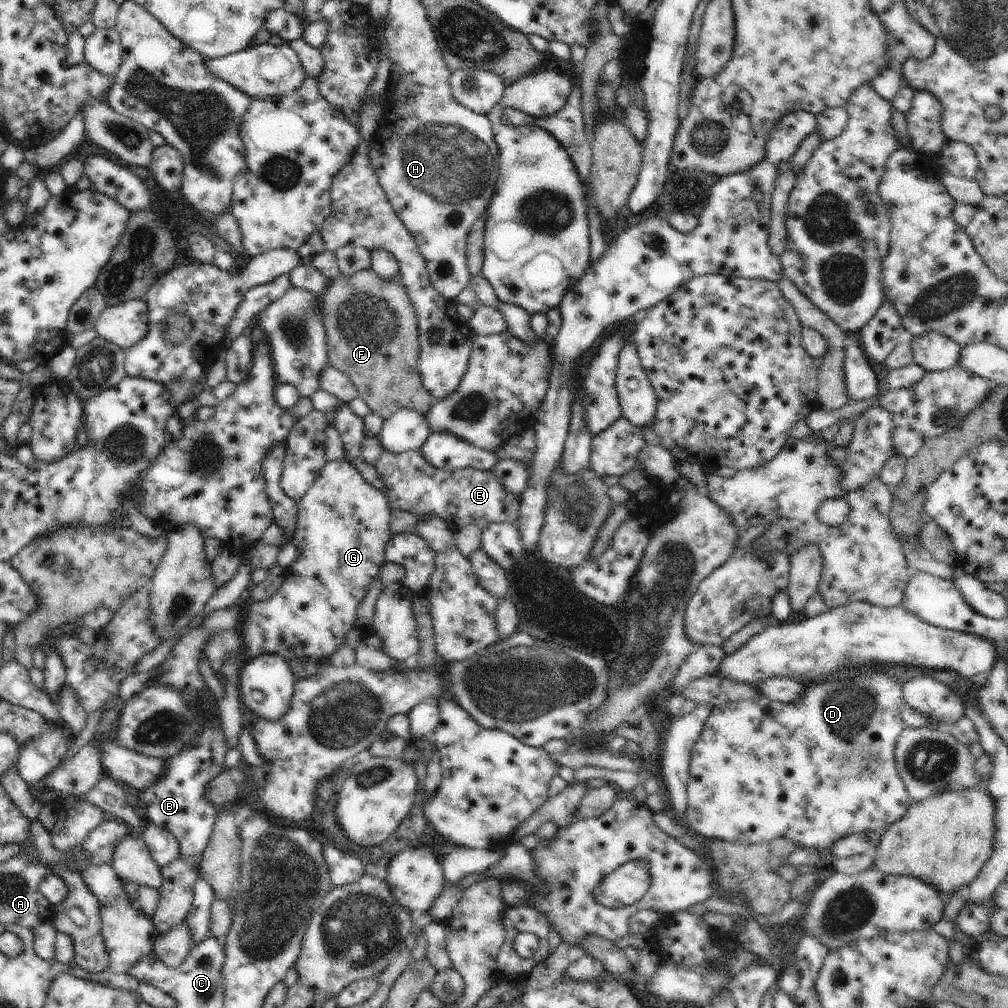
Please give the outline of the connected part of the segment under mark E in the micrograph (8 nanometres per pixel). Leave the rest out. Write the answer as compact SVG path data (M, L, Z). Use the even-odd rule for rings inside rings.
M420 449L402 454L383 450L375 467L388 485L386 496L392 512L436 515L454 530L472 523L485 529L491 524L517 522L520 498L507 493L491 471L466 467L451 473L428 464Z

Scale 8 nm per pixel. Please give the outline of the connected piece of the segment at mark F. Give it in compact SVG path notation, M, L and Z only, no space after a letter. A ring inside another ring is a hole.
M371 268L352 276L341 274L320 298L327 334L328 364L348 375L357 388L358 396L370 407L371 412L381 416L384 421L400 409L414 409L426 415L436 400L424 388L417 369L421 346L416 311L398 279L383 279Z

